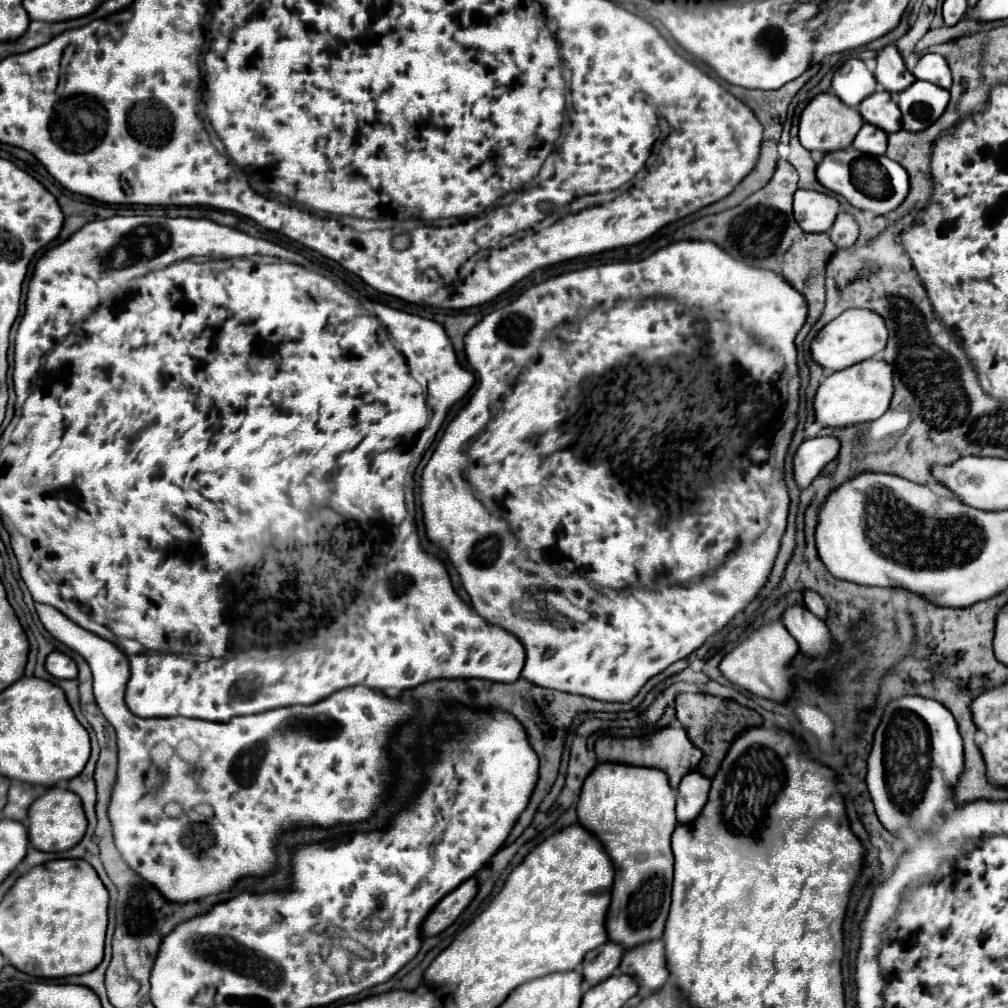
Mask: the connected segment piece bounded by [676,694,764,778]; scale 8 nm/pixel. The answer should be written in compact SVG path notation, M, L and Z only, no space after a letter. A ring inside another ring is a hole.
M678 694L678 698L676 698L676 716L682 722L682 726L686 728L688 738L692 740L692 744L696 744L704 752L704 758L702 758L698 770L706 778L714 778L714 774L718 772L722 760L726 758L732 742L744 730L764 724L764 720L758 712L754 712L750 708L744 708L738 702L720 700L720 698L708 696L708 694Z

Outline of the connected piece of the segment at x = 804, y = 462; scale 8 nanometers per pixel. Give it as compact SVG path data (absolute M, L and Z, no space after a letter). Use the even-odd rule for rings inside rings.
M820 436L802 442L794 458L794 476L800 488L806 488L822 468L838 456L840 440L836 436Z

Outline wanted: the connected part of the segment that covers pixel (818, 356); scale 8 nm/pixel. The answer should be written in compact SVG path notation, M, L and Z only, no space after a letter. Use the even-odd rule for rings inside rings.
M850 308L818 332L818 336L812 340L812 358L820 366L824 366L824 370L828 374L832 374L836 370L848 368L856 362L862 362L868 358L878 358L882 354L882 350L886 348L886 342L888 342L888 328L884 324L884 318L876 316L876 312L872 312L872 310Z

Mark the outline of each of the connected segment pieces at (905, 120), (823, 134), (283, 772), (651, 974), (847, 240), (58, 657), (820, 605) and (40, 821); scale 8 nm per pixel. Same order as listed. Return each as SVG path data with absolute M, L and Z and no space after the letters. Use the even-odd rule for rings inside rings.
M916 80L912 86L908 86L906 90L902 90L898 94L898 108L902 112L902 128L908 132L920 132L922 128L930 128L930 124L934 124L944 114L948 100L950 100L948 90L944 90L936 84Z
M818 94L802 112L800 116L800 144L804 144L806 150L820 150L824 154L836 152L836 150L846 150L850 148L852 140L856 138L858 130L862 128L862 116L858 110L848 108L840 98L834 94Z
M36 604L36 612L44 628L58 642L84 656L92 668L96 702L104 718L114 726L118 738L118 782L108 806L116 848L120 848L130 868L144 876L146 882L152 882L152 886L156 886L168 900L188 902L220 890L230 890L242 876L264 876L272 872L276 862L272 848L282 830L302 824L330 828L340 822L348 824L368 820L378 812L384 800L386 784L392 778L384 746L388 742L388 734L414 714L416 706L410 698L388 698L384 692L356 686L334 692L314 706L276 708L256 716L236 716L224 724L192 718L138 718L128 710L124 700L130 676L128 658L124 652L112 642L80 628L60 610L48 604ZM182 740L192 740L198 744L198 764L186 762L184 768L176 772L164 772L152 764L150 750L158 742L168 742L172 748L176 748ZM170 800L182 804L182 816L166 816L164 806Z
M654 940L650 944L642 944L640 948L626 952L622 956L618 972L636 978L640 986L640 996L658 992L670 978L664 958L664 942Z
M840 212L836 222L832 224L828 236L836 244L836 248L850 248L858 240L858 224L850 214Z
M54 650L54 652L46 658L46 670L48 670L54 678L76 678L78 666L76 666L76 662L74 662L68 654Z
M804 592L804 602L806 602L806 608L808 608L816 618L826 620L826 614L828 614L826 604L824 604L824 600L822 600L816 592Z
M54 786L46 794L42 794L30 806L28 816L30 816L30 824L28 824L30 842L34 848L38 848L42 852L64 852L64 850L74 848L76 844L80 844L80 840L84 838L86 828L88 828L88 820L84 816L80 798L62 786Z

